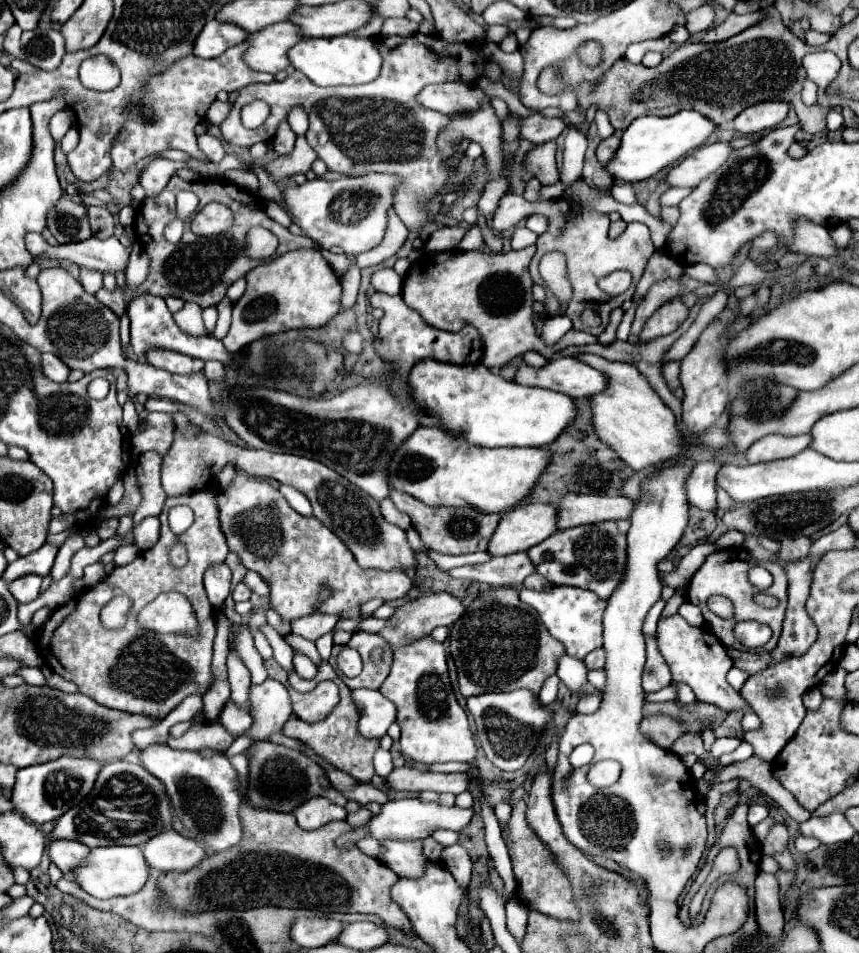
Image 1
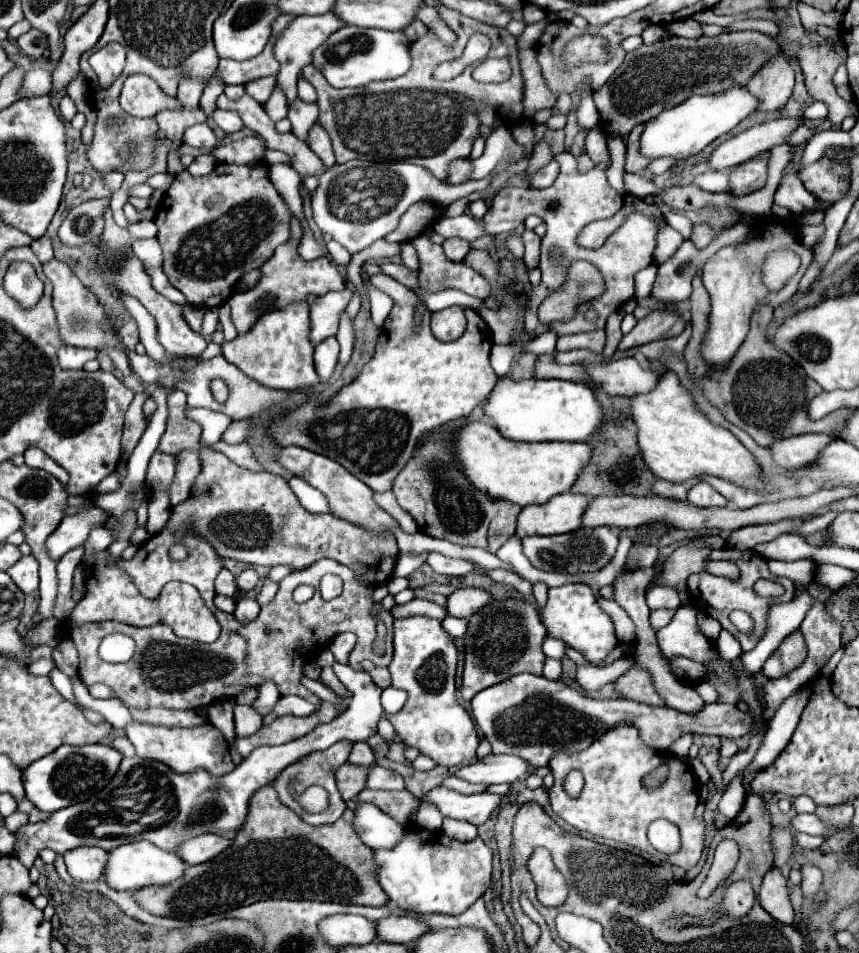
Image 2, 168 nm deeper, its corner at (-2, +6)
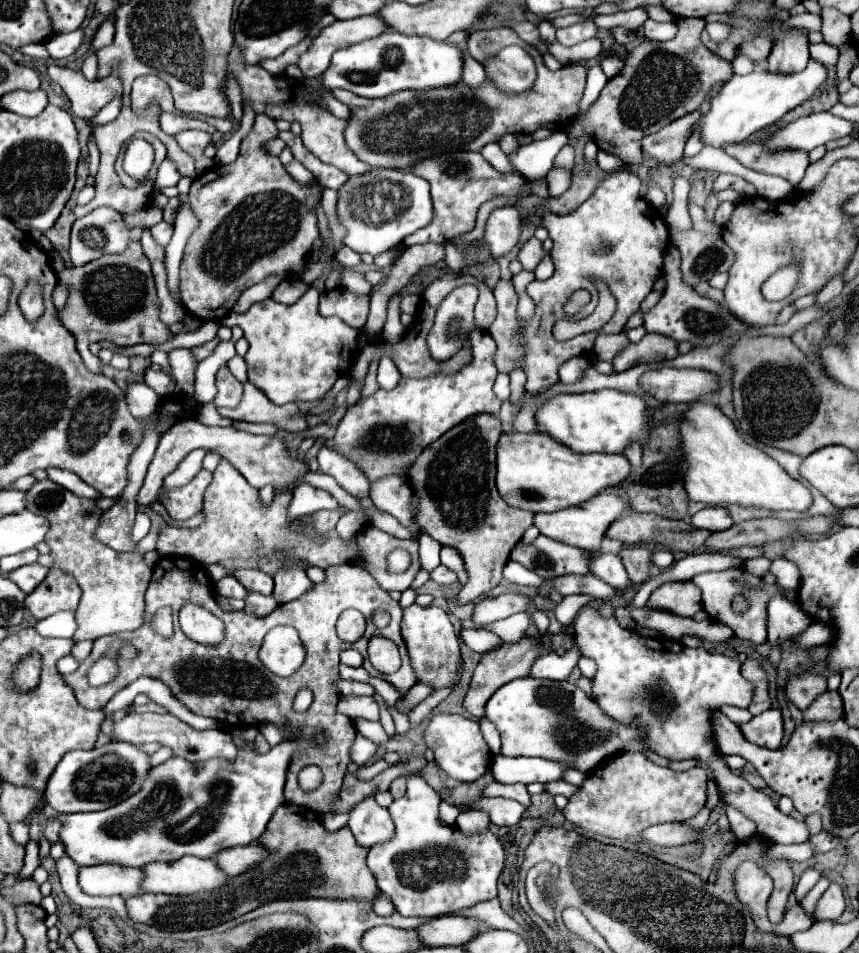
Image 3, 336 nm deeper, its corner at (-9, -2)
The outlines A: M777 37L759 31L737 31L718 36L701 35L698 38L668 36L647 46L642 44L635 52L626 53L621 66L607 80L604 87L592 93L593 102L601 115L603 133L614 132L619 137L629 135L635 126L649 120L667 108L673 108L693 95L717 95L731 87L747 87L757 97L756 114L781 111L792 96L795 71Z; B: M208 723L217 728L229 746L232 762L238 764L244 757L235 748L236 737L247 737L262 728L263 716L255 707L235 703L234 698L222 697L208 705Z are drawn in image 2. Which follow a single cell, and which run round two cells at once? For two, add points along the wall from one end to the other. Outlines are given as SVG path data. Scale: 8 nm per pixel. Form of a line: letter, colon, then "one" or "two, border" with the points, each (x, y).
A: two, border (783, 54), (774, 56), (746, 83), (746, 86)
B: two, border (235, 703), (232, 707), (232, 712), (233, 728), (236, 736)

